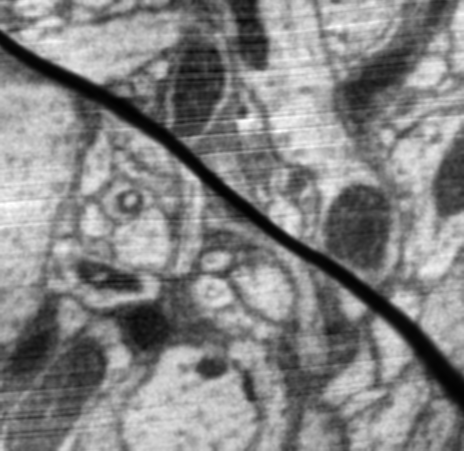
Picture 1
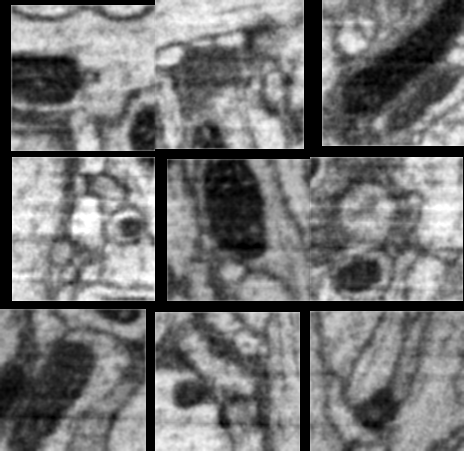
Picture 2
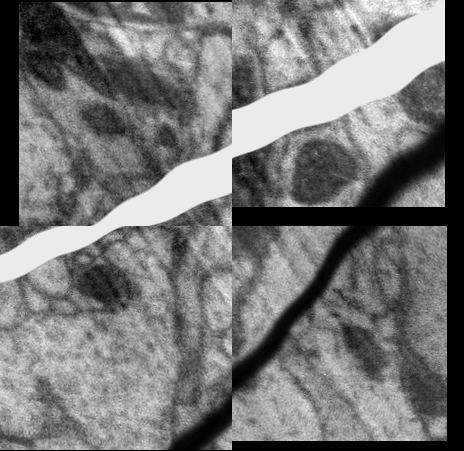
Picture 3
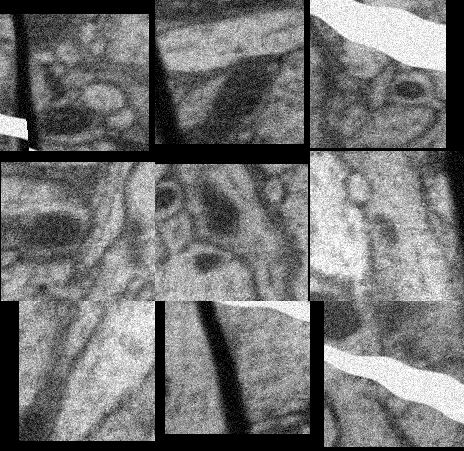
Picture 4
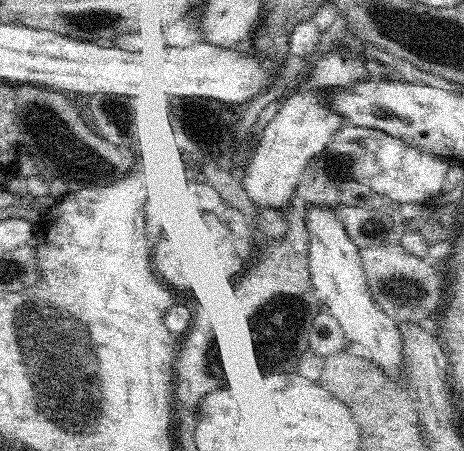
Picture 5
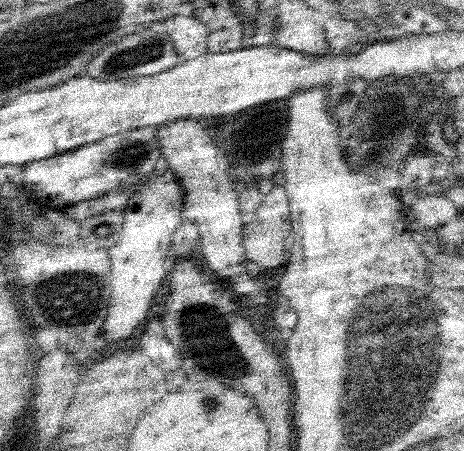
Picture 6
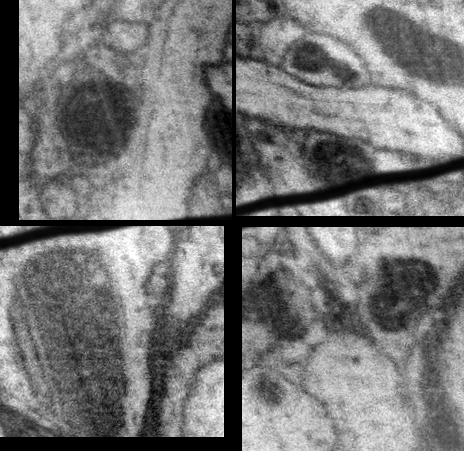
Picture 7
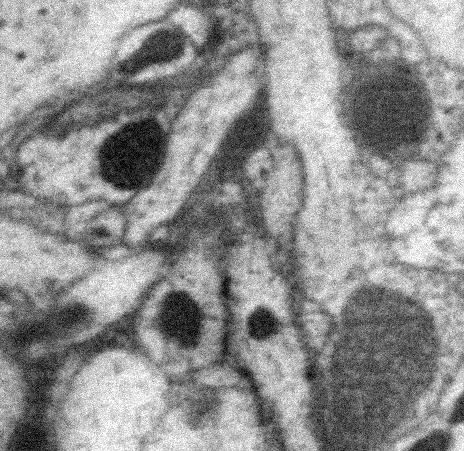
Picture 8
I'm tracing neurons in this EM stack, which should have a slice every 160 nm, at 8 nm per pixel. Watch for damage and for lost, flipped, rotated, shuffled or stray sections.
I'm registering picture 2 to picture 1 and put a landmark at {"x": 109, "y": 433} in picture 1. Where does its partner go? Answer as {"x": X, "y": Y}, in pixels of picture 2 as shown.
{"x": 93, "y": 448}

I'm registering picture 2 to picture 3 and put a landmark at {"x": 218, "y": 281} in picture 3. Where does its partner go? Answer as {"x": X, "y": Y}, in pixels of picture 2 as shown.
{"x": 276, "y": 270}

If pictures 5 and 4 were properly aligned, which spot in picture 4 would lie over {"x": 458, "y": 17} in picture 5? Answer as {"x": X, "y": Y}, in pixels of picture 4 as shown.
{"x": 37, "y": 171}

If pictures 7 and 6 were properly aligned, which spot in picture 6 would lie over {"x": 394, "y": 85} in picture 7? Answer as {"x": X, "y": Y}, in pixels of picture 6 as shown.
{"x": 75, "y": 77}

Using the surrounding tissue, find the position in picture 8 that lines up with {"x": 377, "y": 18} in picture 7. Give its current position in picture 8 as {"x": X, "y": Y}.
{"x": 92, "y": 11}

